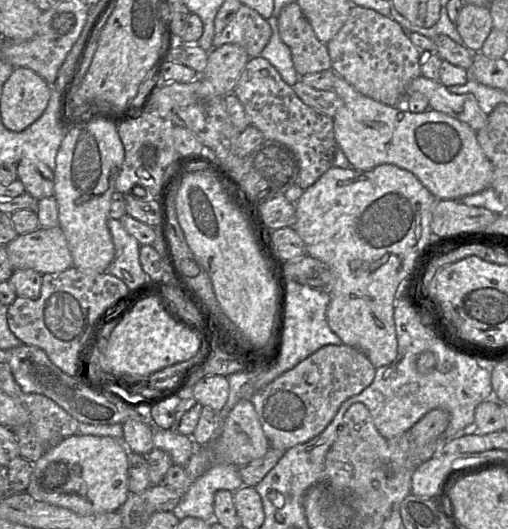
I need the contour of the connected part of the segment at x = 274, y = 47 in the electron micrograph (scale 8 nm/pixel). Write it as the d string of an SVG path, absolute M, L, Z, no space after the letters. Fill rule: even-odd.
M270 17L267 21L271 26L272 35L260 57L270 62L280 74L282 80L290 87L293 87L299 81L299 74L294 68L291 51L280 38L277 18Z

